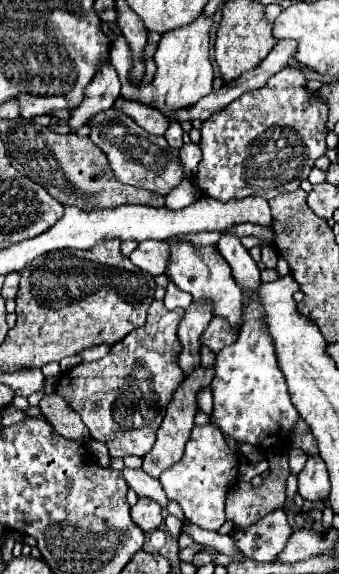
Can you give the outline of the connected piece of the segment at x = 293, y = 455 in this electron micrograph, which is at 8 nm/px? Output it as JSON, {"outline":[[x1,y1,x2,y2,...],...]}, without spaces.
{"outline":[[299,448,289,450,289,466,291,466,293,474,299,474,303,470,305,462,307,462,307,454,303,450,299,450]]}

